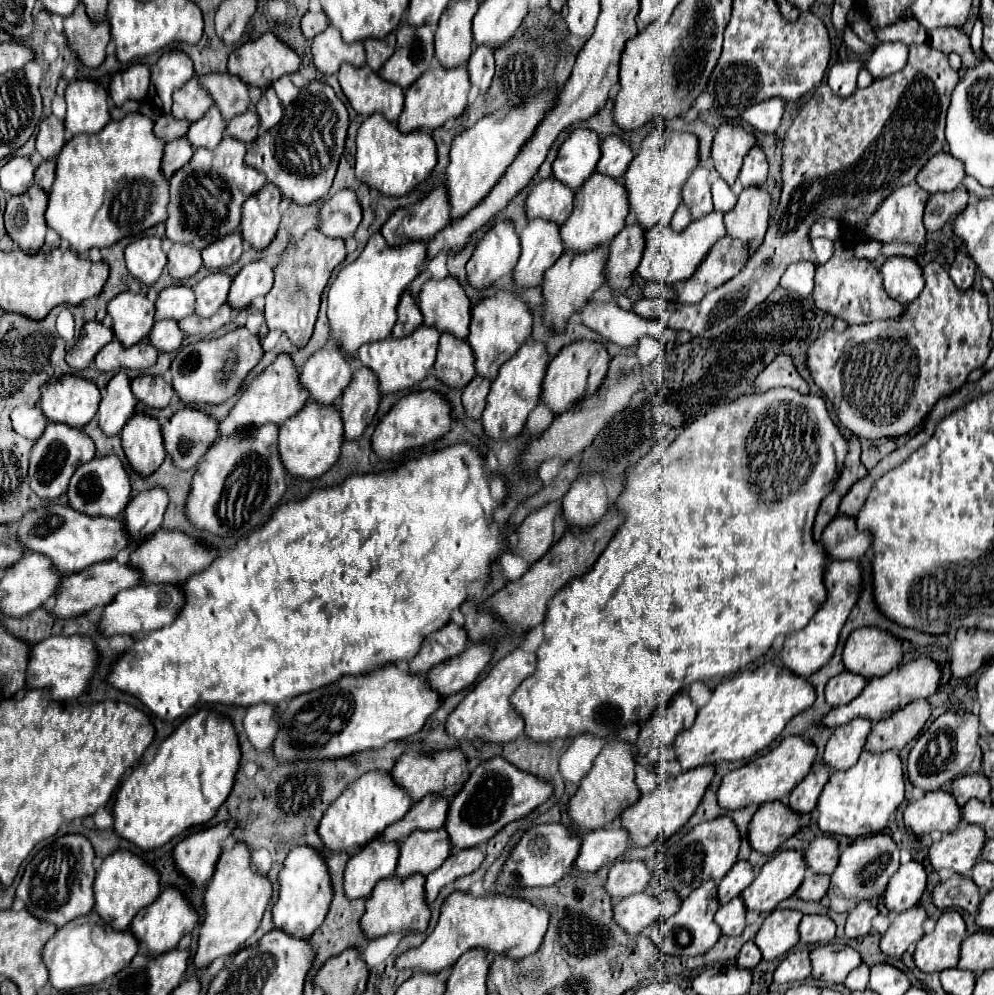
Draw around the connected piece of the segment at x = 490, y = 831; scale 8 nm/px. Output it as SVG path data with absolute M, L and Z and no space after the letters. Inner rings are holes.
M489 759L479 763L469 781L463 785L459 795L449 803L445 831L449 833L451 847L455 849L471 849L487 843L497 831L501 831L507 823L517 821L529 815L535 807L549 799L553 787L535 775L527 775L517 767L511 767L505 759Z

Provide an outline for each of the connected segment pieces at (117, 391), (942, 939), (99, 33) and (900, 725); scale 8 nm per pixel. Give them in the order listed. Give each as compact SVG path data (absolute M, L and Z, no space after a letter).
M125 373L113 375L99 403L99 411L97 411L99 429L105 435L119 435L123 425L133 415L135 405L137 399L135 395L131 395L131 381L127 379L127 375Z
M945 911L935 931L923 935L915 947L913 961L923 973L939 973L957 967L959 947L965 937L965 923L957 911Z
M81 3L77 11L73 11L73 15L69 15L63 21L63 25L65 25L69 47L71 51L77 53L77 59L85 67L99 67L105 59L105 47L111 39L111 33L107 31L107 21L91 23Z
M917 699L895 711L891 717L873 725L865 747L871 753L903 749L911 739L919 735L927 719L931 717L931 705L927 699Z

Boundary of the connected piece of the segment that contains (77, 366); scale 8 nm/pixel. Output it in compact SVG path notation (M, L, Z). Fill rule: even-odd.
M85 323L83 329L81 329L81 337L79 341L75 343L75 347L67 353L65 361L75 369L75 371L81 371L81 369L87 369L93 361L93 357L99 353L101 347L105 347L109 341L113 341L113 335L111 335L111 327L103 325L103 323Z

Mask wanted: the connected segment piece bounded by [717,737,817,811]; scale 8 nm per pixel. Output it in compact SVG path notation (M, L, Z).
M787 737L767 755L753 759L751 763L727 773L717 789L717 803L727 811L747 807L751 803L763 805L767 801L777 801L781 795L789 795L793 787L811 771L815 759L815 745L807 743L803 737Z

